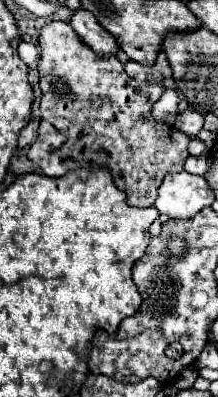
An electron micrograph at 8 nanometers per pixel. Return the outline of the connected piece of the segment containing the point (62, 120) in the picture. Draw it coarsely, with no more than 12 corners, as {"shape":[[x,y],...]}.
{"shape":[[69,23],[41,29],[47,177],[107,167],[131,207],[183,171],[189,137]]}

